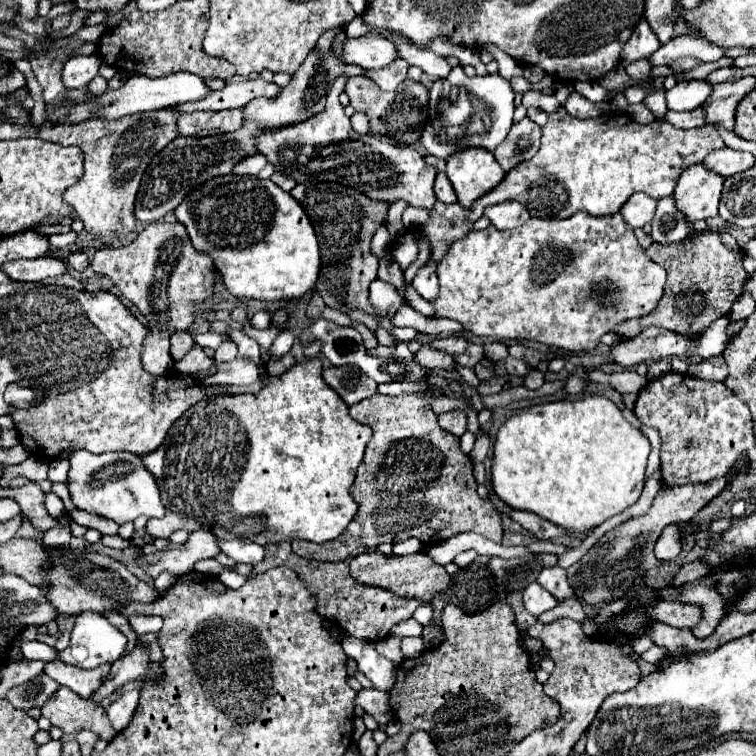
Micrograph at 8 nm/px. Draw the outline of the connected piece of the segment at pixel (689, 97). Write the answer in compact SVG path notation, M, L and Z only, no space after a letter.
M706 79L680 81L674 89L666 91L666 103L672 111L694 111L700 107L712 93L712 83Z

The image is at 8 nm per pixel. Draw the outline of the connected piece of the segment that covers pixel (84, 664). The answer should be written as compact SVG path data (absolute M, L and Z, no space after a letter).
M82 613L76 617L70 643L60 651L60 659L82 669L96 669L104 663L116 663L122 659L126 643L124 633L106 617Z

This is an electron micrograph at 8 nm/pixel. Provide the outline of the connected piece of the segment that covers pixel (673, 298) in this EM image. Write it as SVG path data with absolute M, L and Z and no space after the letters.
M702 231L688 237L686 241L670 245L652 243L646 249L646 255L666 269L668 281L654 313L642 319L630 319L630 323L620 323L614 329L614 333L620 333L624 337L636 337L646 327L664 327L676 333L700 335L712 321L730 313L734 301L742 297L744 285L748 281L748 273L742 267L744 251L726 249L720 233L714 231Z

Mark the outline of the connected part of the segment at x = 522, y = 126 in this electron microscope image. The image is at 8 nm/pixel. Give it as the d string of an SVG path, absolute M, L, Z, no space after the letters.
M522 119L520 123L514 123L504 143L500 143L494 151L494 157L500 163L500 167L504 171L510 171L518 163L534 157L534 153L540 147L540 135L542 129L530 119Z

